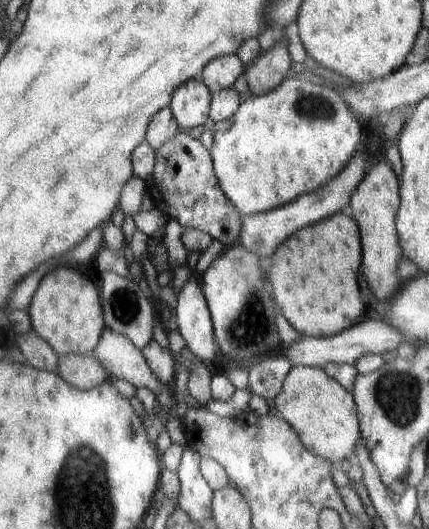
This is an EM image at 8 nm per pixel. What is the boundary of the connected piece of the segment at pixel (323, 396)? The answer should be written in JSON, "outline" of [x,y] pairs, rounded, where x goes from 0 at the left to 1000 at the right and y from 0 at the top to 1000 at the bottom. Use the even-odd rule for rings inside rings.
{"outline":[[[688,690],[667,715],[662,735],[643,756],[646,769],[702,822],[718,847],[776,877],[823,868],[839,832],[832,766],[823,747],[753,694]]]}

